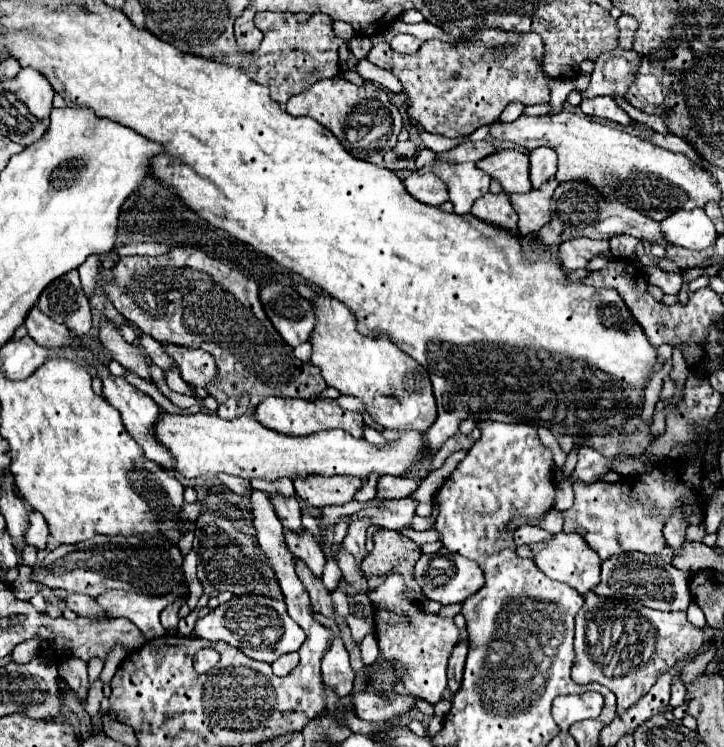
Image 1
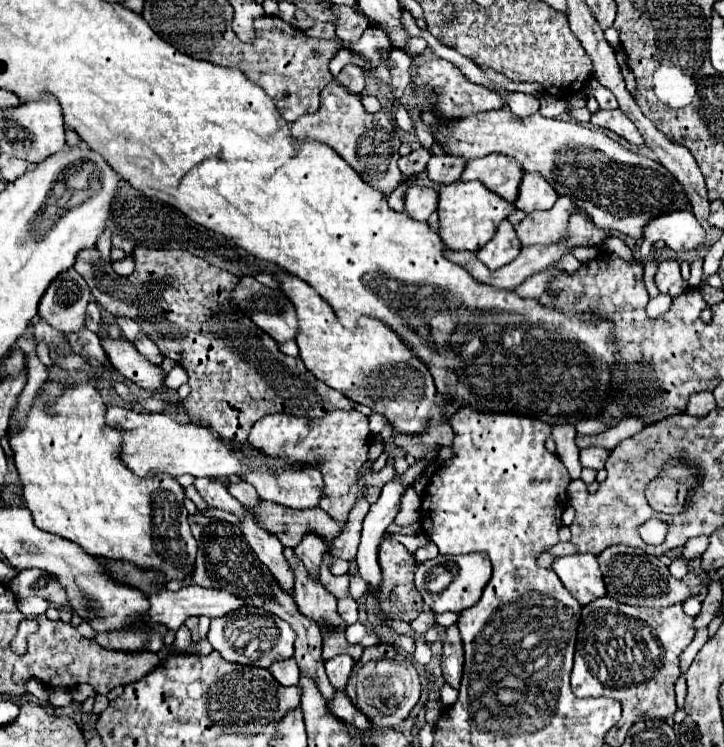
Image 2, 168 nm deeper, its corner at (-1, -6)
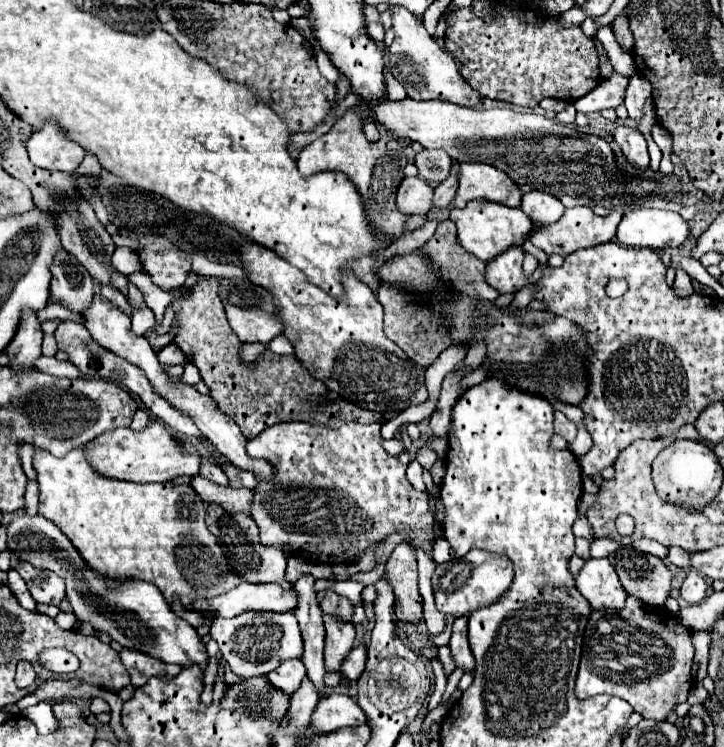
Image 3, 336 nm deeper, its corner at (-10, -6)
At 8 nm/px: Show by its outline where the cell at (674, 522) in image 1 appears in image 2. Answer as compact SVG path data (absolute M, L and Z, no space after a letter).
M678 556L674 558L674 562L670 564L670 574L674 578L684 578L688 574L688 560L684 556Z

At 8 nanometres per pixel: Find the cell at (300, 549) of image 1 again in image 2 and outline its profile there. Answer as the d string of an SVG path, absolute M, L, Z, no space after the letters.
M284 548L284 558L294 572L294 600L298 602L302 614L314 618L314 622L328 628L346 628L344 620L336 612L336 596L330 594L320 580L312 578L304 568L302 560L294 556L292 548Z

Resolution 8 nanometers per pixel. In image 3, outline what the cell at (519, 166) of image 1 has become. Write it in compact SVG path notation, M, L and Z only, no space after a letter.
M463 162L459 164L459 188L453 200L453 208L465 208L471 200L487 200L505 204L509 208L519 208L521 204L521 190L503 174L487 164L473 164Z

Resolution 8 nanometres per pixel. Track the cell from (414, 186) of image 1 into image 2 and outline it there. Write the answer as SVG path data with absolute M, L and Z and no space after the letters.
M412 184L406 190L406 212L414 220L428 220L428 216L438 208L438 192L432 186Z

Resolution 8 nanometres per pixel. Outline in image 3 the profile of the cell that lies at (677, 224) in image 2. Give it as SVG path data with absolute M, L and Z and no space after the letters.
M635 208L623 214L615 236L633 248L677 248L689 236L689 222L677 212Z

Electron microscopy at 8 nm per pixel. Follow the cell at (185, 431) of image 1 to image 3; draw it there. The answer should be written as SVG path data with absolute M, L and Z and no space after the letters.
M151 420L151 424L143 432L133 432L131 428L117 428L97 436L95 440L87 442L85 446L87 462L93 470L105 478L127 480L127 482L169 482L177 476L195 476L199 470L199 456L197 454L183 454L181 440L171 436L167 428Z

